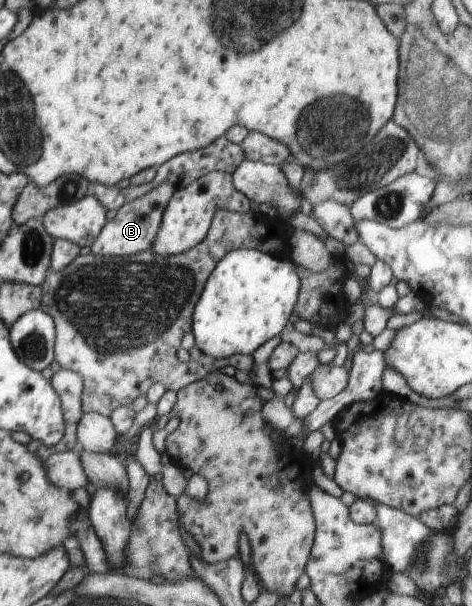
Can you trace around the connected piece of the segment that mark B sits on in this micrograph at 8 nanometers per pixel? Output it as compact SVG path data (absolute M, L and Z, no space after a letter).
M162 182L147 194L136 198L134 201L122 206L116 216L108 221L102 228L98 238L91 246L91 254L94 256L110 256L110 258L124 258L142 253L150 249L150 244L156 238L156 232L160 228L162 216L168 207L170 198L175 194L176 188L171 182Z

